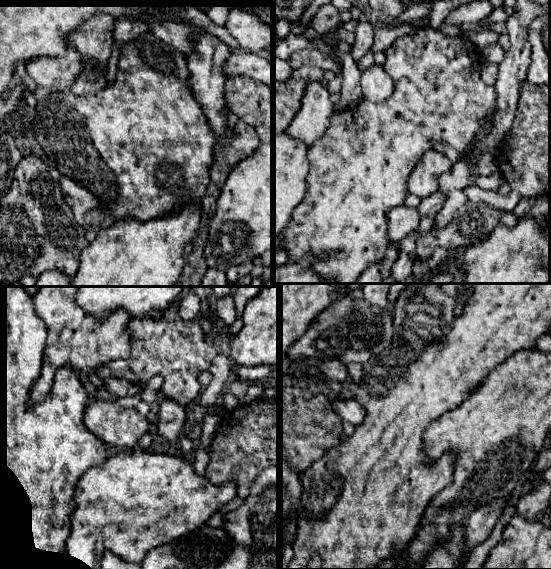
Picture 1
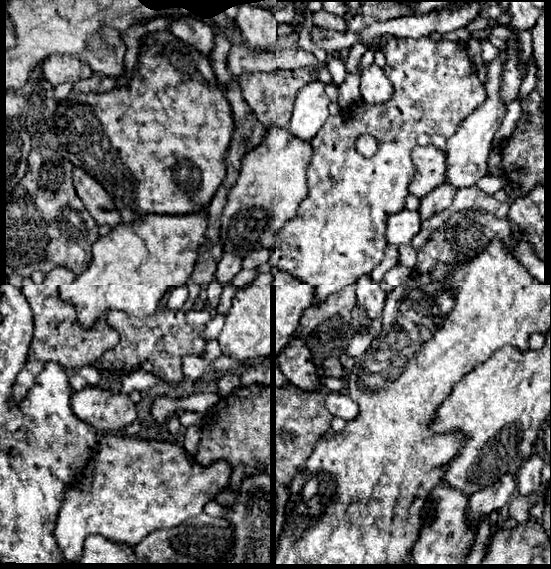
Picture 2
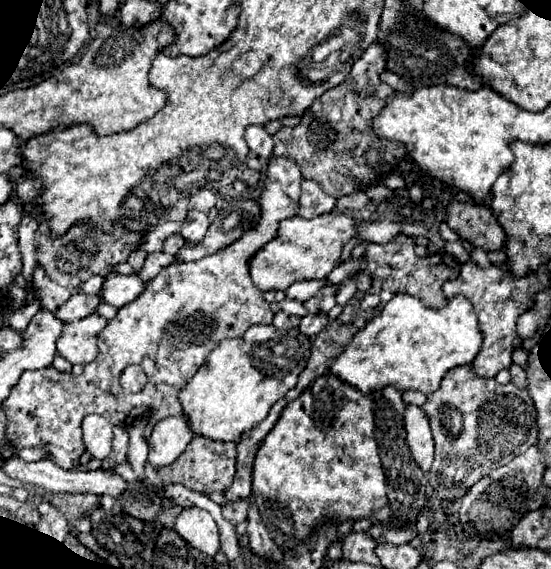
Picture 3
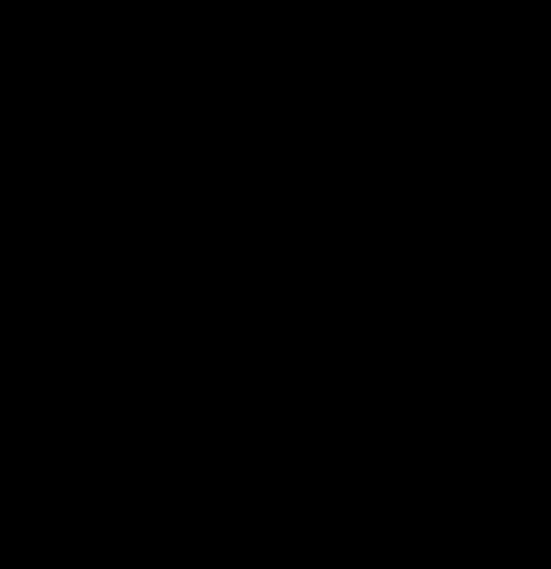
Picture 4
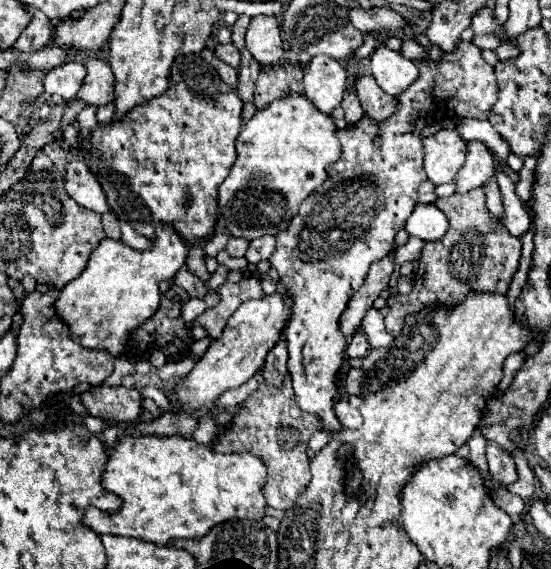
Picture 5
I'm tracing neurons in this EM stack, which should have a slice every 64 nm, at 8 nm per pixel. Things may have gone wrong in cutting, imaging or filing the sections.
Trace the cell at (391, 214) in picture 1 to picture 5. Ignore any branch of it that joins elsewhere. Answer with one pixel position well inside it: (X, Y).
(427, 222)

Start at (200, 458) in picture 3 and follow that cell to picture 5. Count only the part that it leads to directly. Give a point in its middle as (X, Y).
(287, 78)

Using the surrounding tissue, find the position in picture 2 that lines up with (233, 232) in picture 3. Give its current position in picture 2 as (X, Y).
(333, 312)

